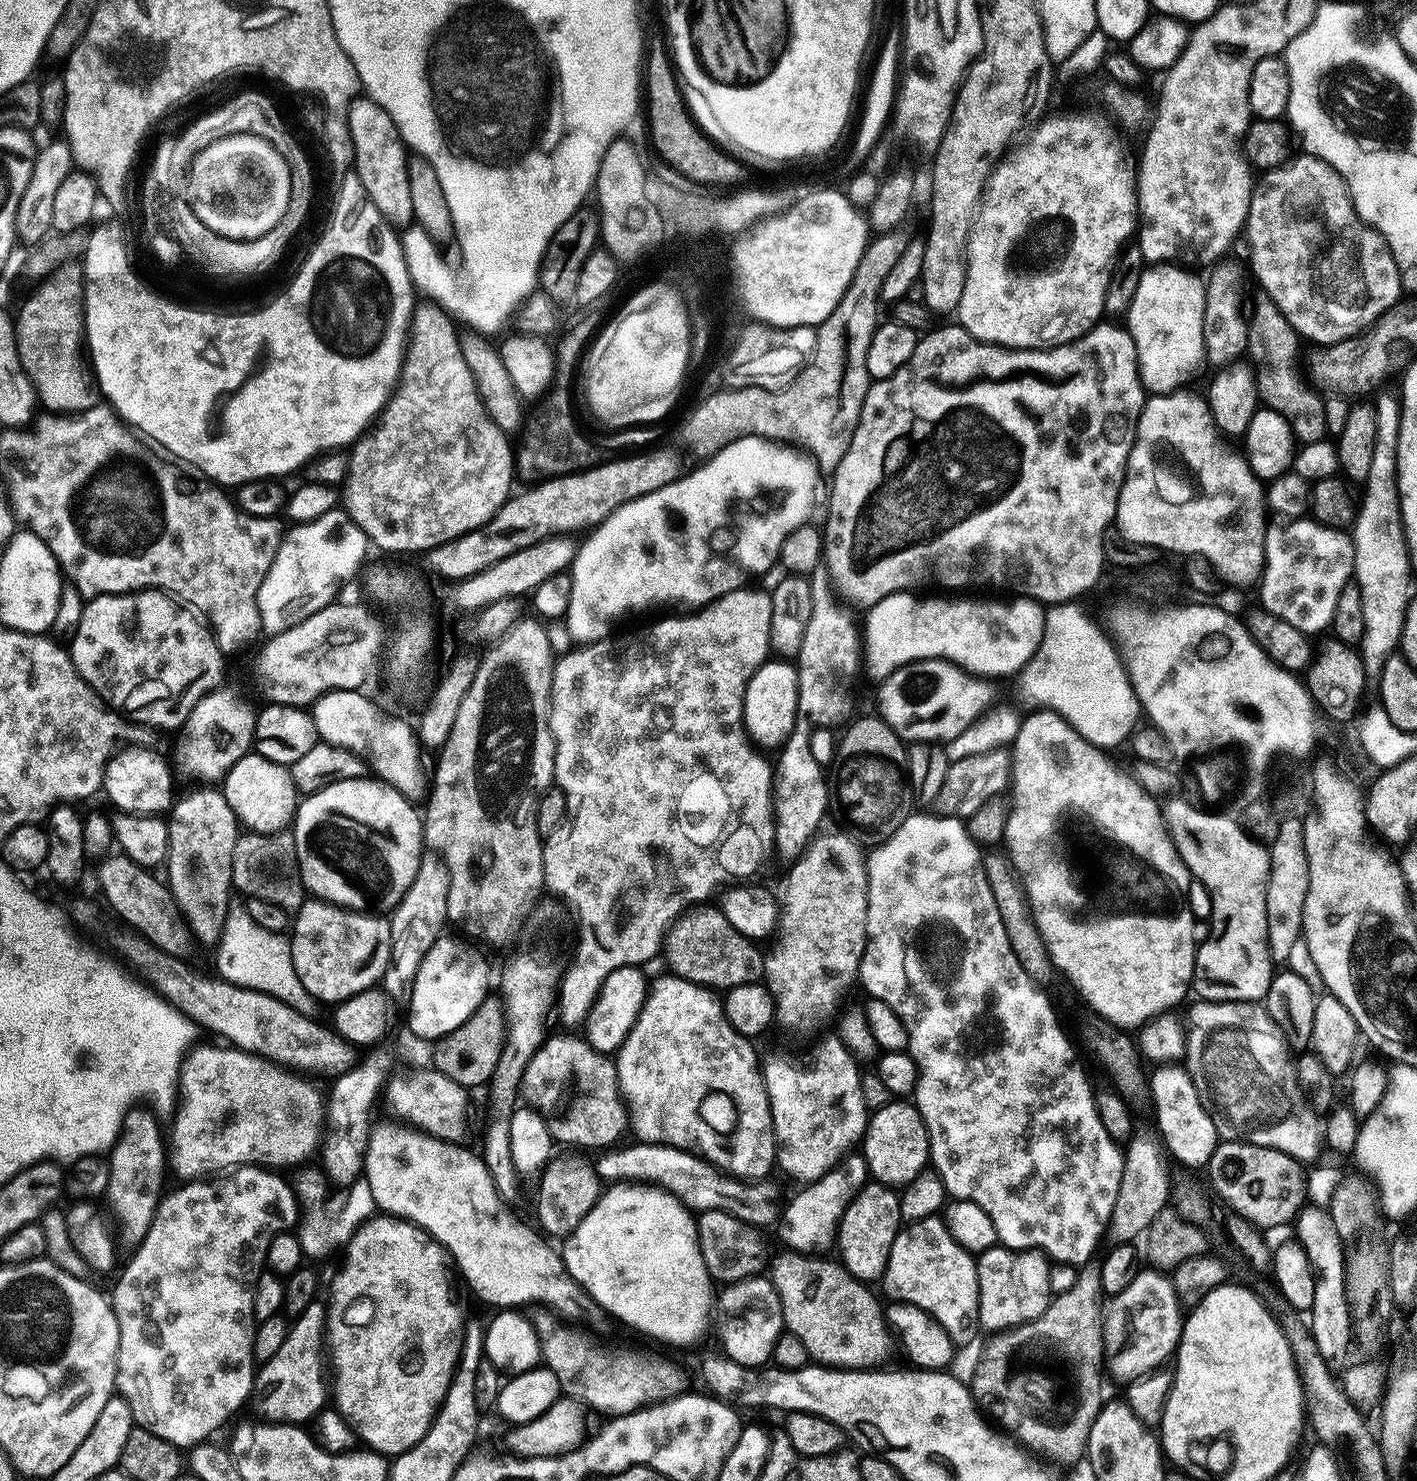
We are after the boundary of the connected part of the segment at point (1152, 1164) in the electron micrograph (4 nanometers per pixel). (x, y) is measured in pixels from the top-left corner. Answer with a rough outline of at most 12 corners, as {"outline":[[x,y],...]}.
{"outline":[[1136,1134],[1123,1149],[1122,1182],[1106,1233],[1139,1241],[1169,1207],[1161,1145]]}

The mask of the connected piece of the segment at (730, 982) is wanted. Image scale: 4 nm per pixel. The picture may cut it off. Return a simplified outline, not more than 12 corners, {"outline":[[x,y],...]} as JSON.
{"outline":[[696,906],[668,929],[662,956],[713,990],[757,983],[765,953]]}

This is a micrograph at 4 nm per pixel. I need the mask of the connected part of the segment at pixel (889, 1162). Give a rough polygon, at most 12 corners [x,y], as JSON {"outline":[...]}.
{"outline":[[896,1098],[869,1115],[869,1177],[909,1184],[929,1167],[926,1122]]}

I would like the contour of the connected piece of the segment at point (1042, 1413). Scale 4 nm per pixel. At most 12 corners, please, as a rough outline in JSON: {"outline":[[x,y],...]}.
{"outline":[[1099,1263],[991,1339],[973,1400],[1049,1465],[1102,1407]]}

